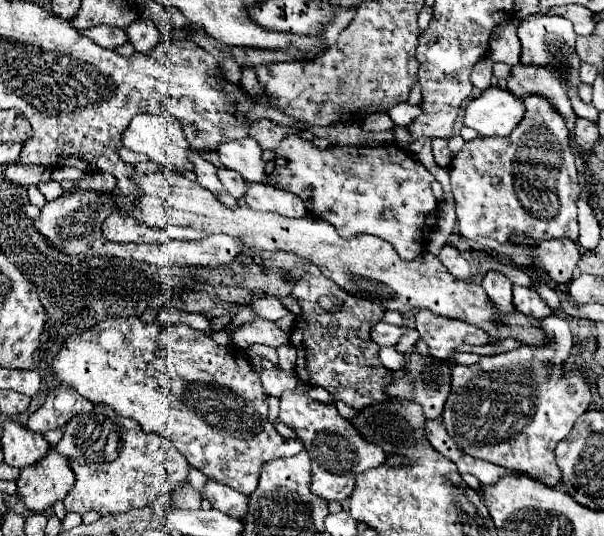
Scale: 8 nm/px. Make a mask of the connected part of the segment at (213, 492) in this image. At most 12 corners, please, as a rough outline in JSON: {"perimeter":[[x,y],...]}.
{"perimeter":[[207,482],[205,496],[219,512],[243,520],[249,496]]}

